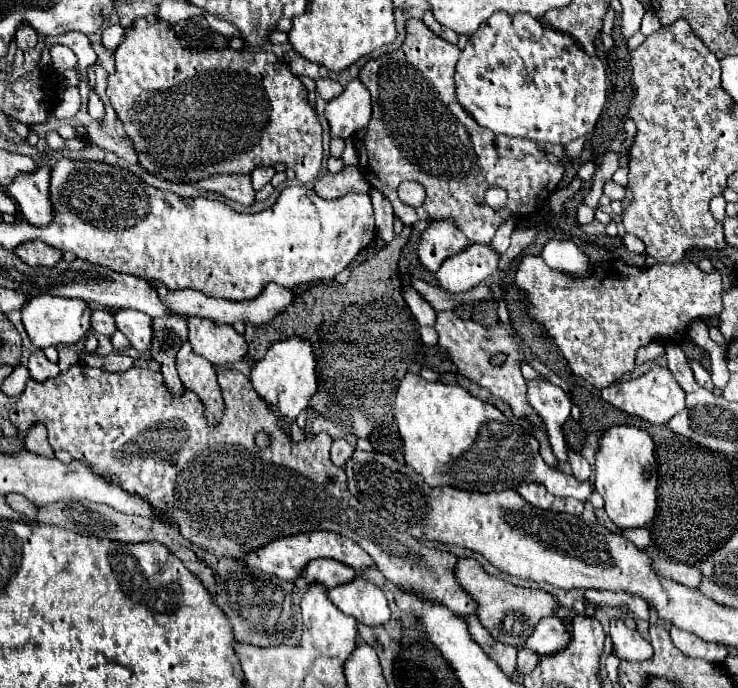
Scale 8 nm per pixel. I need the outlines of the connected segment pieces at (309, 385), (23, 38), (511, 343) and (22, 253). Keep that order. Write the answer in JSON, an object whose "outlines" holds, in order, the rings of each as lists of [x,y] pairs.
{"outlines":[[[[288,338],[270,346],[266,356],[252,366],[250,384],[258,392],[258,396],[282,418],[282,428],[290,434],[296,416],[306,410],[310,398],[316,394],[316,360],[312,354],[312,346],[304,338]]],[[[18,28],[16,32],[16,44],[20,50],[32,50],[38,42],[38,34],[32,28]]],[[[438,312],[434,328],[438,332],[438,344],[448,352],[452,364],[458,368],[458,372],[462,376],[466,376],[466,378],[474,380],[476,384],[480,384],[482,388],[490,390],[492,396],[508,402],[516,418],[524,418],[530,422],[532,434],[540,442],[542,460],[554,468],[558,464],[558,460],[552,452],[546,426],[526,398],[526,380],[520,372],[520,364],[526,362],[526,356],[522,354],[520,346],[516,344],[516,332],[514,332],[512,324],[496,324],[492,328],[486,328],[474,320],[462,320],[454,312]]],[[[28,240],[26,244],[20,244],[18,248],[14,248],[16,256],[30,266],[54,266],[60,258],[62,252],[58,252],[56,248],[50,248],[46,242],[42,240]]]]}

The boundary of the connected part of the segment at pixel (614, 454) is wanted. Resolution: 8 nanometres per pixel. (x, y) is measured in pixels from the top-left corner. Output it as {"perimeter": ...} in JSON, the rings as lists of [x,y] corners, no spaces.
{"perimeter":[[[612,426],[600,436],[600,450],[596,454],[596,492],[604,498],[604,510],[608,518],[620,528],[646,528],[656,514],[656,488],[658,488],[658,470],[654,458],[654,442],[646,430],[634,426]]]}

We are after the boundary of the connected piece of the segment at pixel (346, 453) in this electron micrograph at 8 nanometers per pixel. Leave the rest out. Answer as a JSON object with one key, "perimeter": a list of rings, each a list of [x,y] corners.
{"perimeter":[[[338,438],[338,440],[334,440],[332,442],[332,450],[330,450],[330,454],[332,454],[332,462],[336,464],[336,466],[344,466],[344,462],[352,456],[352,452],[354,452],[354,446],[352,444],[348,444],[346,440],[342,440],[342,438]]]}

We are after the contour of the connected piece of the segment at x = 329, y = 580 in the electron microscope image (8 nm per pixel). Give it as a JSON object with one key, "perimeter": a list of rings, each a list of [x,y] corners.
{"perimeter":[[[310,560],[310,564],[302,570],[302,576],[310,584],[322,584],[324,588],[334,588],[352,580],[356,572],[338,560]]]}

